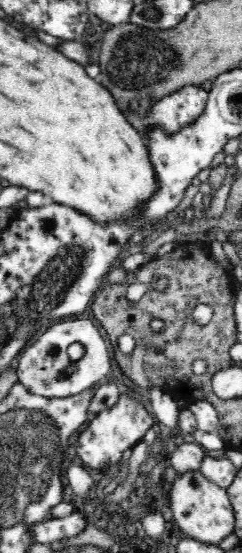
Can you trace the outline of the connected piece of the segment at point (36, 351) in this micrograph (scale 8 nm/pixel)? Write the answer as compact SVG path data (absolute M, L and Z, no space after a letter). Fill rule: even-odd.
M89 319L69 320L52 325L32 345L25 347L17 361L18 382L24 385L29 393L49 399L68 398L82 391L93 389L101 383L105 383L109 379L111 369L113 369L111 367L111 346L107 344L107 340L101 335L99 327ZM77 342L83 345L85 354L81 359L72 361L67 354L67 347Z

